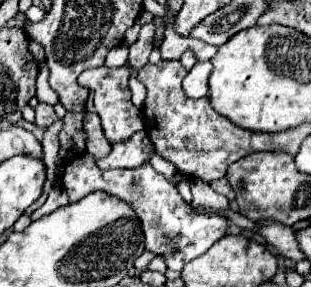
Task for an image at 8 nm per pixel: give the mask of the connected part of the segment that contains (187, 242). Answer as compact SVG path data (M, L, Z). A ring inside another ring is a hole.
M79 153L71 161L63 163L61 183L69 195L69 203L79 201L91 191L105 191L117 195L119 199L133 205L137 217L143 223L145 247L157 255L167 259L167 267L173 271L181 271L191 259L209 251L209 247L225 235L227 223L219 213L203 213L195 211L185 203L173 183L169 183L163 175L159 175L149 163L139 169L99 169L91 155Z

